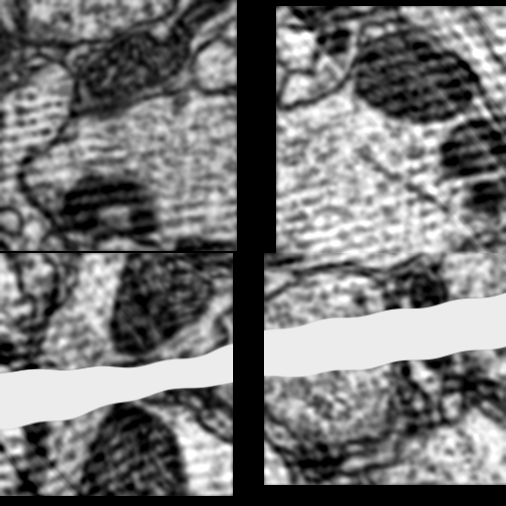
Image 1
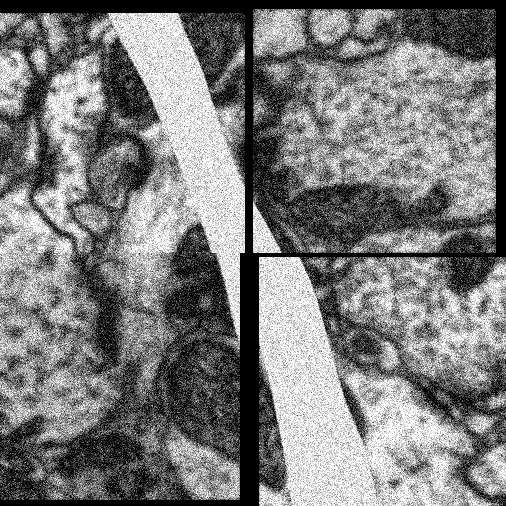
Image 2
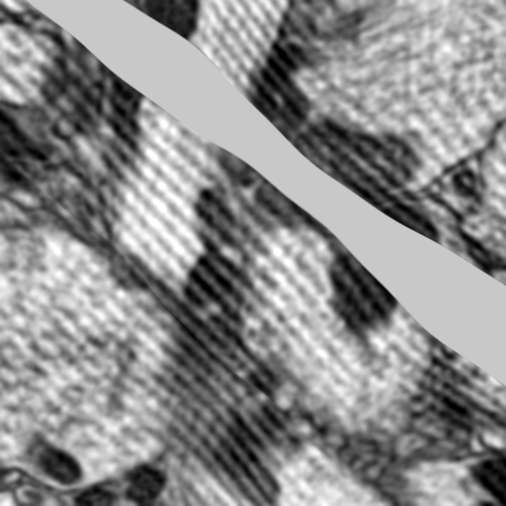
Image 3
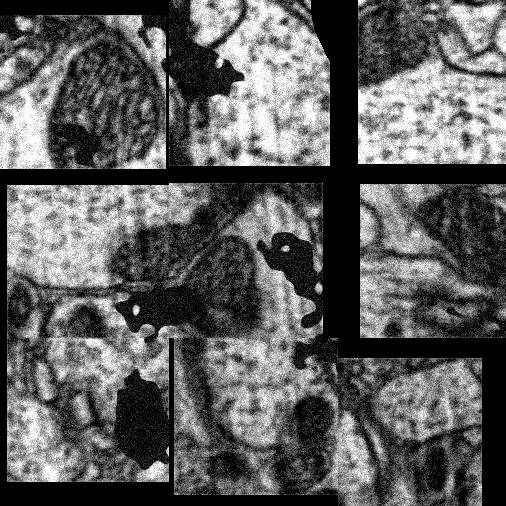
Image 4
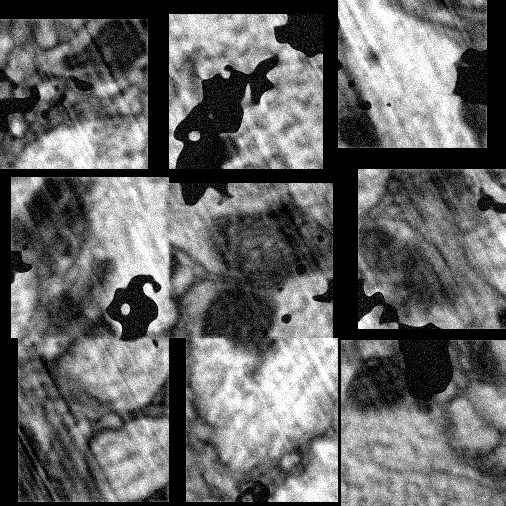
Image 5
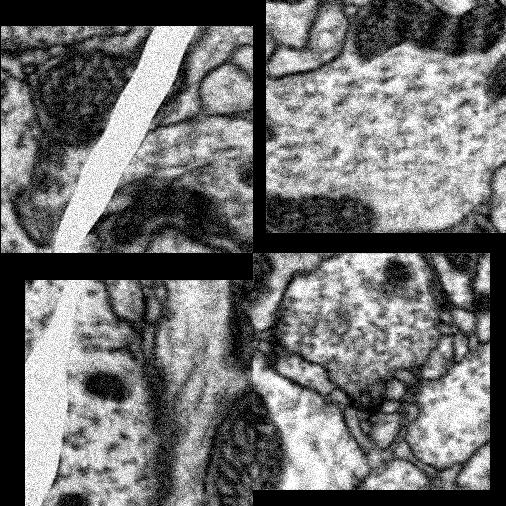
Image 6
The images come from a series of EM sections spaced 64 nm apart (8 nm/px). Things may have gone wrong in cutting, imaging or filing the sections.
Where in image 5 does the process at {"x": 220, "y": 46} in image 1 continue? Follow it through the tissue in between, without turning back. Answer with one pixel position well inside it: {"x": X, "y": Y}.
{"x": 505, "y": 406}

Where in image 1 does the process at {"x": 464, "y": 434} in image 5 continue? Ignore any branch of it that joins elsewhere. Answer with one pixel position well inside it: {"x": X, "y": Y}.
{"x": 297, "y": 49}

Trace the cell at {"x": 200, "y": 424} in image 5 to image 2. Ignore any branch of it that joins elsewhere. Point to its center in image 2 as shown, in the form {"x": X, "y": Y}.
{"x": 502, "y": 398}

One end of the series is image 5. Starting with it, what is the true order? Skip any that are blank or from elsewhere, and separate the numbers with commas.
5, 3, 2, 4, 6, 1

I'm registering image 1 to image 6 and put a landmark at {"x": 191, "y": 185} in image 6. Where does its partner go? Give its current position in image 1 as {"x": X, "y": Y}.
{"x": 144, "y": 178}

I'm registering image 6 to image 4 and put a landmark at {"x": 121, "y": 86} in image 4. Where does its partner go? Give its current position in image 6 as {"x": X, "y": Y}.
{"x": 247, "y": 457}

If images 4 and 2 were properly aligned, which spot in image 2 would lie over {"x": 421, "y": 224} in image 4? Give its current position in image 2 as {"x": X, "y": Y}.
{"x": 258, "y": 25}

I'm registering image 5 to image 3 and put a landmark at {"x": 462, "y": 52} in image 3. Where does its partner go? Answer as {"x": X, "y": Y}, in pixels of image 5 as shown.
{"x": 356, "y": 474}

